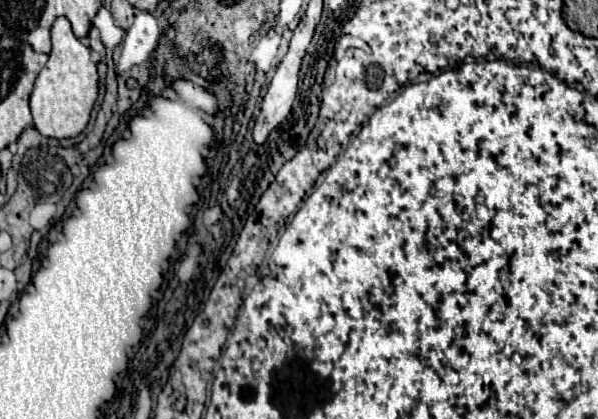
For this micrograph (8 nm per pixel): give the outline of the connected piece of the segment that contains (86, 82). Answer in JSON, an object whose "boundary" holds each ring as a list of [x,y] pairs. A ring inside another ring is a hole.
{"boundary":[[[58,17],[52,27],[50,59],[46,67],[40,71],[30,97],[34,127],[44,137],[50,139],[76,137],[86,129],[96,99],[98,99],[98,71],[96,63],[90,59],[90,49],[84,47],[74,37],[70,21],[66,17]]]}

